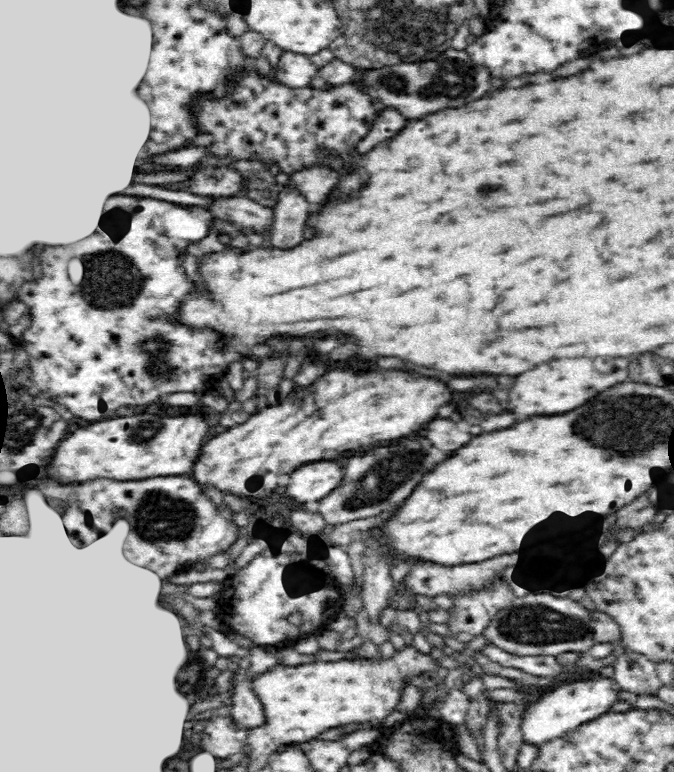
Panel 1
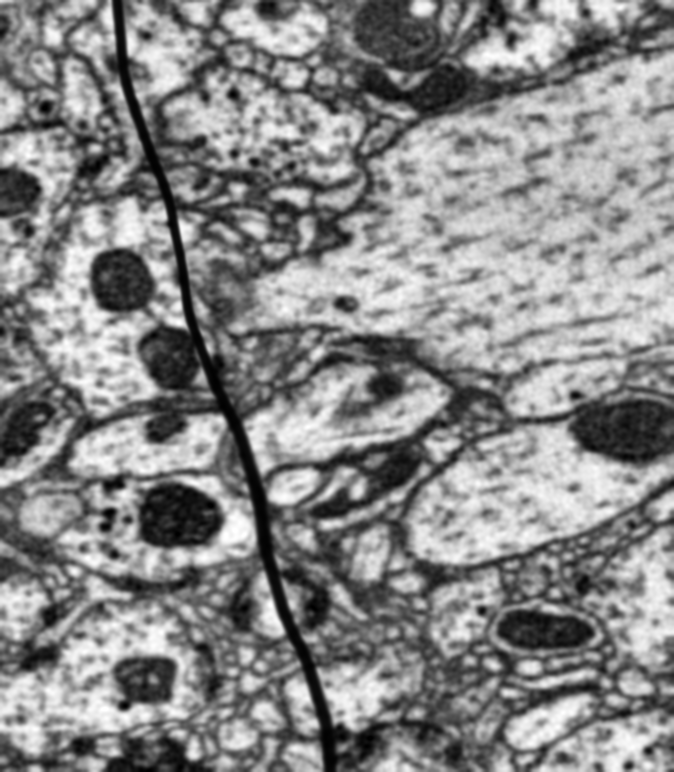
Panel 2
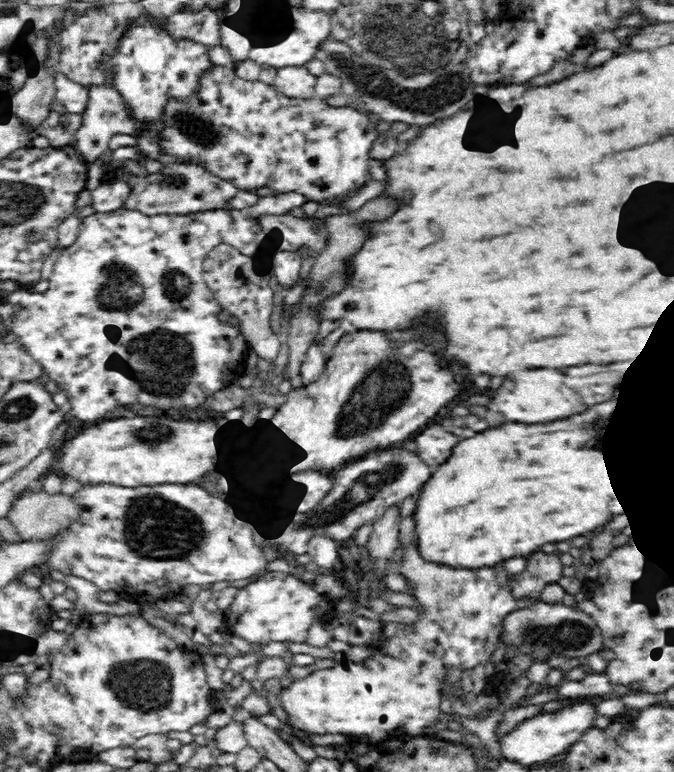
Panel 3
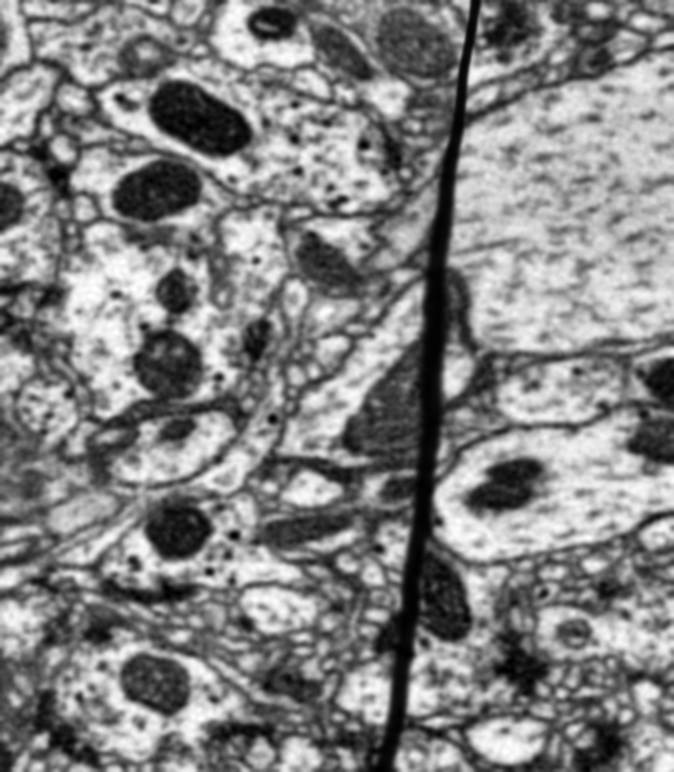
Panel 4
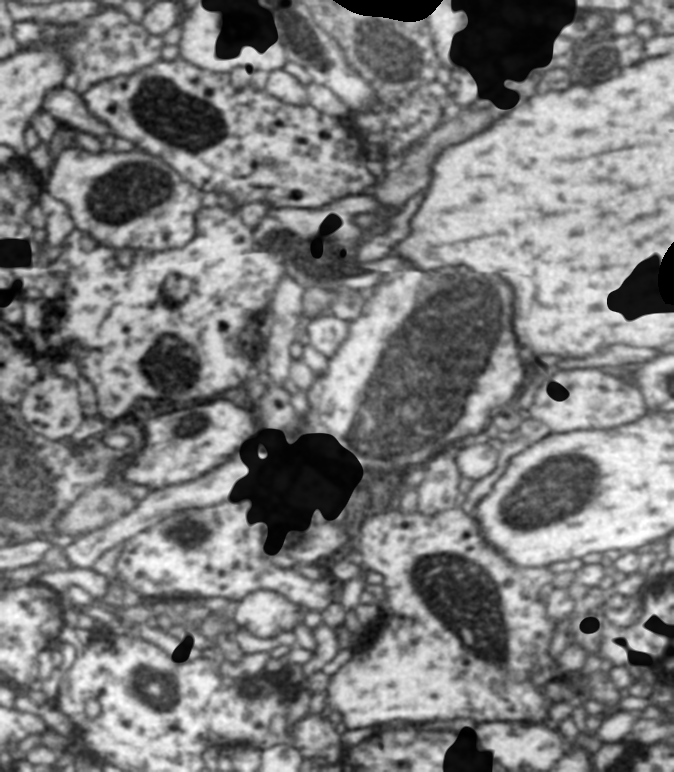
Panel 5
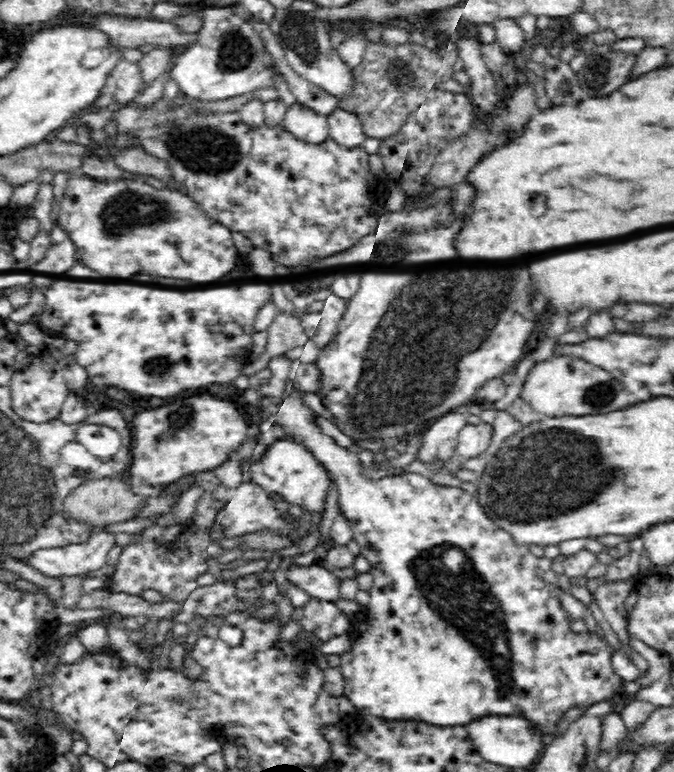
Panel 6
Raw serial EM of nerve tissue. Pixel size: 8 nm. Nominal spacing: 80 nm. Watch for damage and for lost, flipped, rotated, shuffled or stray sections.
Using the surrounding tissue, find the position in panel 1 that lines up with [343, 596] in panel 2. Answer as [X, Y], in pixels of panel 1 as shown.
[357, 593]

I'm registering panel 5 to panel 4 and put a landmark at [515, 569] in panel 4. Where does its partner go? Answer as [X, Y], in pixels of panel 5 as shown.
[548, 572]

